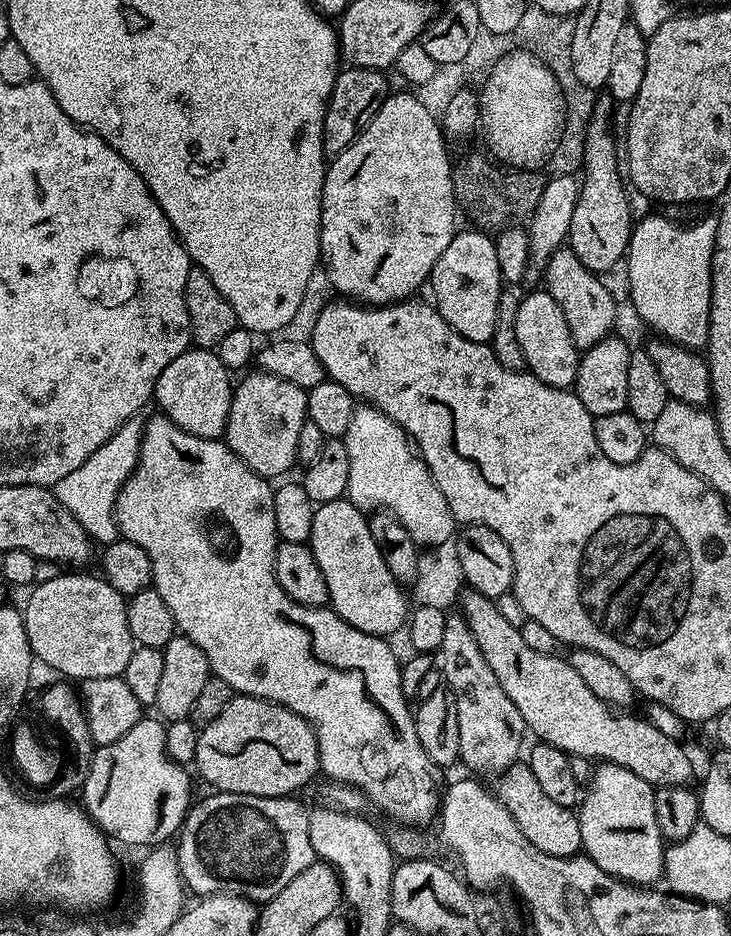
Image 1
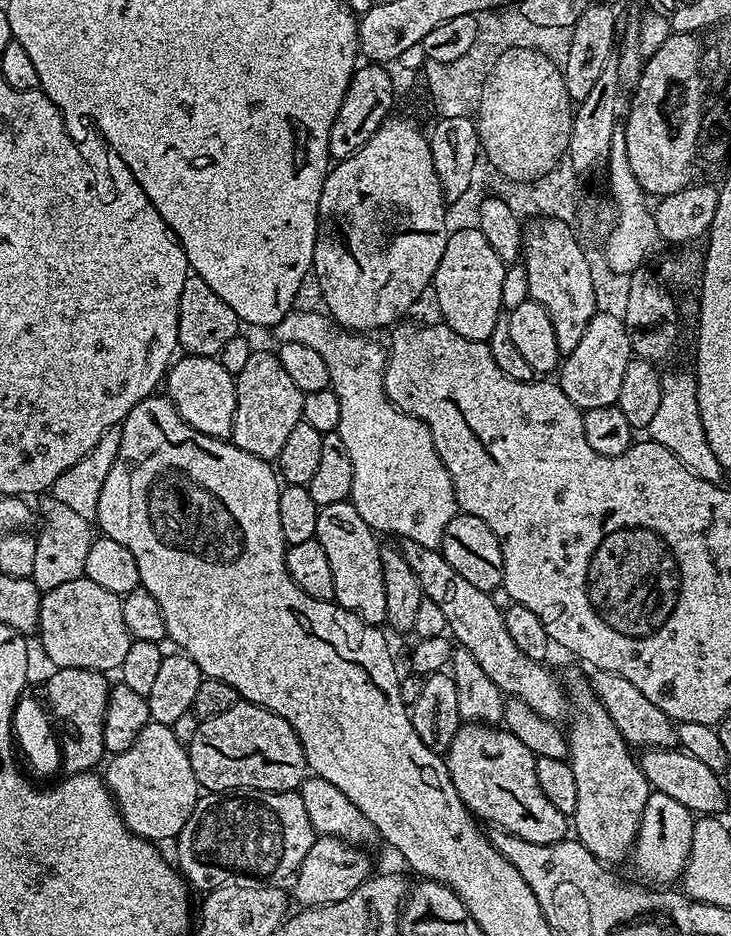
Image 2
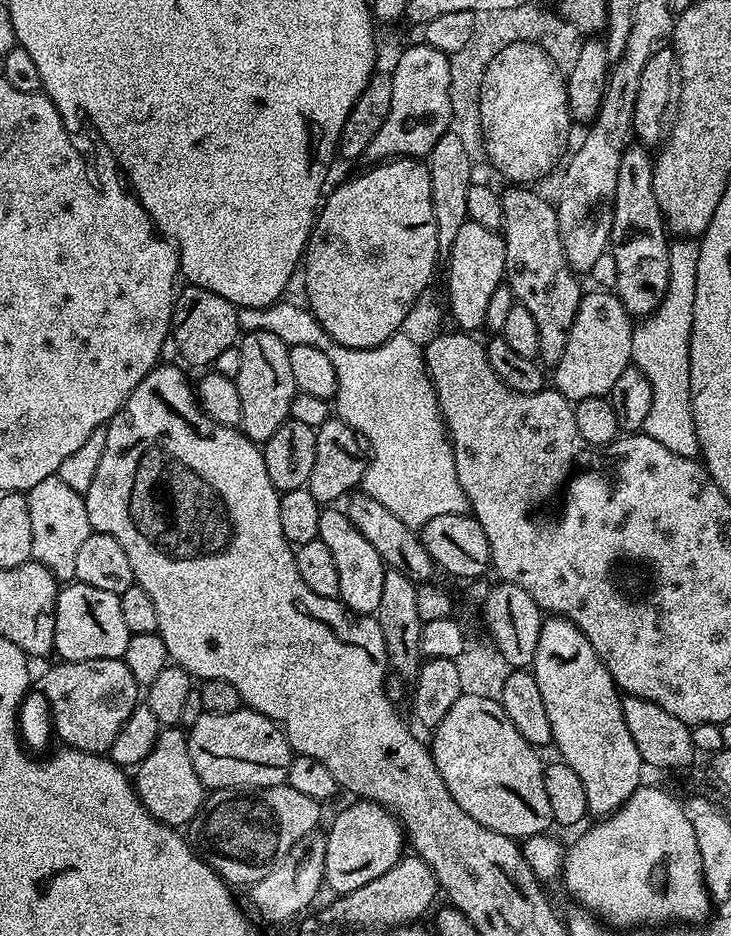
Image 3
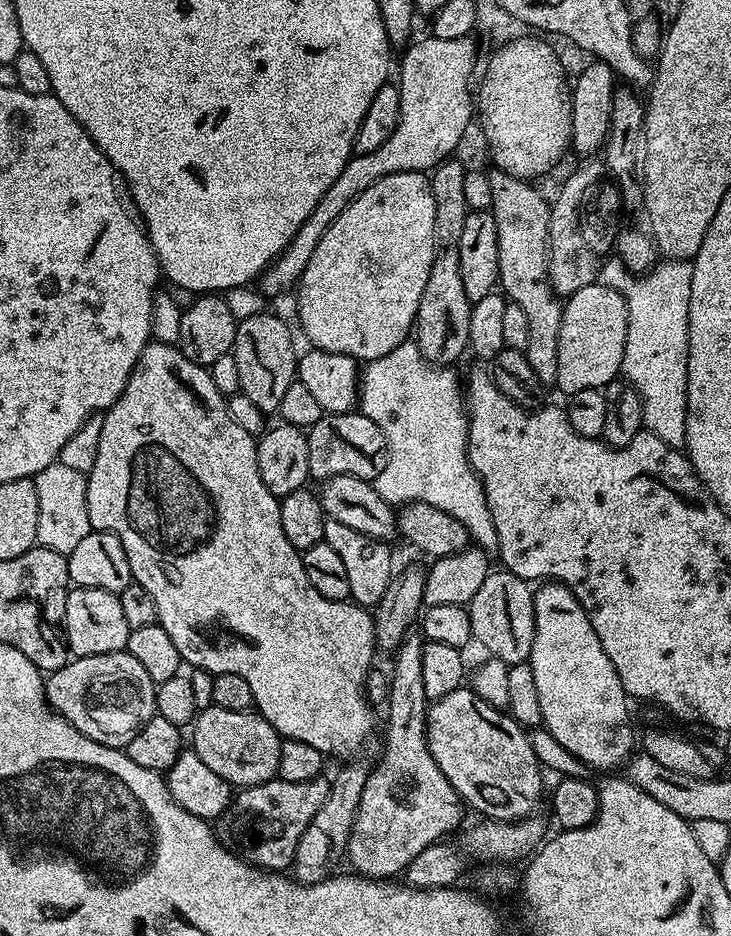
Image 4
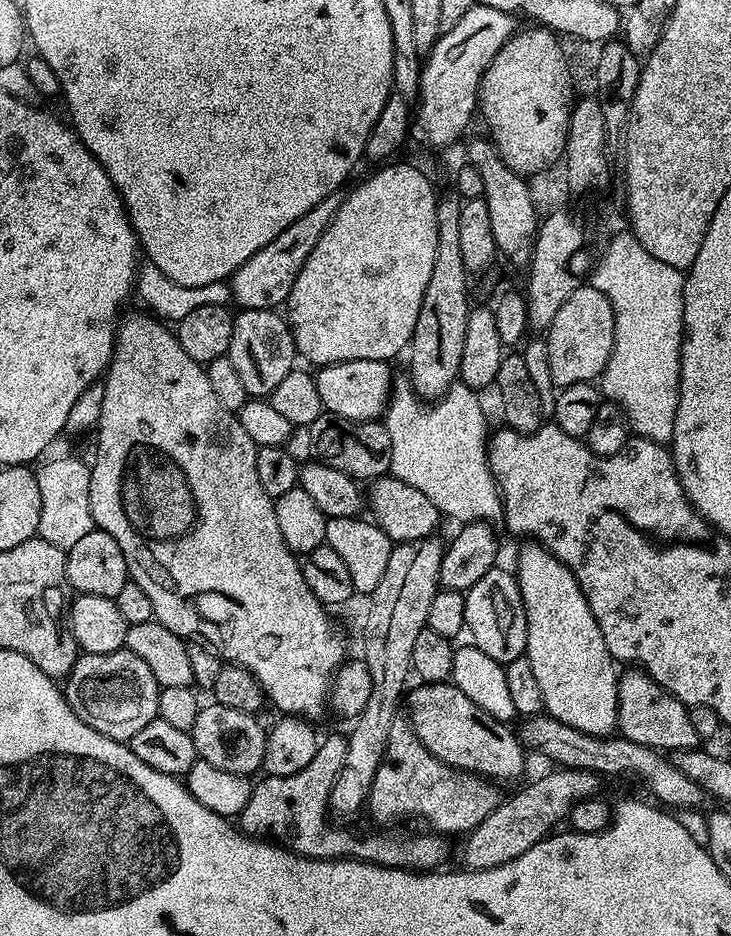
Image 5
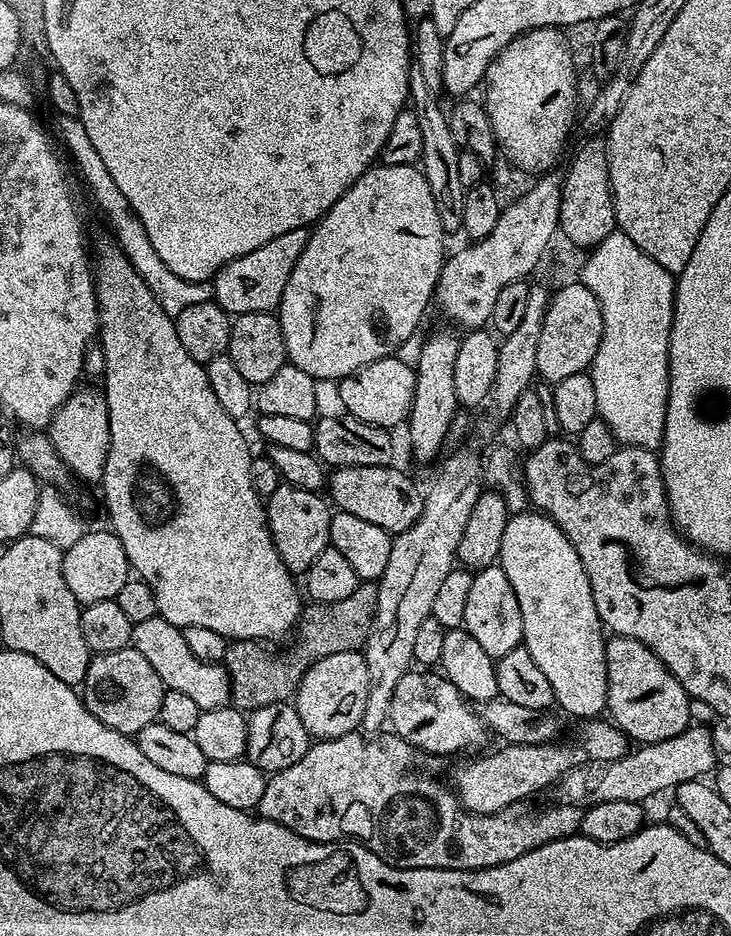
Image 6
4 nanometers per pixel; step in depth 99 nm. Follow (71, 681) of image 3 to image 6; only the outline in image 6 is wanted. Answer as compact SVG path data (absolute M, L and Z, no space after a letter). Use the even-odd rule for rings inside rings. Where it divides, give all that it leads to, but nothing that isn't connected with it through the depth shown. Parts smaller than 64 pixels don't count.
M129 646L113 652L101 652L89 659L82 699L86 710L90 710L98 722L110 726L110 730L118 730L123 736L135 737L142 726L157 723L165 690L154 666Z

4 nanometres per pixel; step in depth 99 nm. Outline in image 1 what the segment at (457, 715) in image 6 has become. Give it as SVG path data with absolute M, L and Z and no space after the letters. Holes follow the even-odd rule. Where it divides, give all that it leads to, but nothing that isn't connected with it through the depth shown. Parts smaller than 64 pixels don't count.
M527 766L517 767L508 778L509 783L504 788L502 803L504 809L514 818L514 822L518 822L522 834L526 834L526 838L535 848L542 850L542 854L561 858L575 857L582 848L579 815L571 808L558 806L558 802L550 802L550 798L542 794L534 774L530 774Z

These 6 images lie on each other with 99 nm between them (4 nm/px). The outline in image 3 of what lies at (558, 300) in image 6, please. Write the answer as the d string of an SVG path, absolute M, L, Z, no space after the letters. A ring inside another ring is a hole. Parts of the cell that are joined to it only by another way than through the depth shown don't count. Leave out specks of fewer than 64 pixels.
M585 291L574 314L574 326L570 326L570 338L566 338L566 351L554 366L555 391L562 393L569 402L582 398L598 398L611 393L622 370L632 364L633 317L617 298L615 291Z

